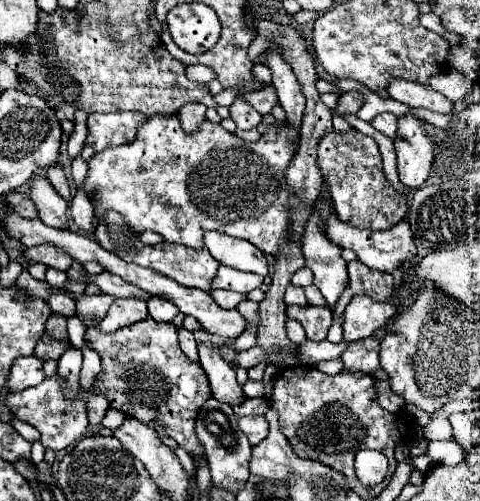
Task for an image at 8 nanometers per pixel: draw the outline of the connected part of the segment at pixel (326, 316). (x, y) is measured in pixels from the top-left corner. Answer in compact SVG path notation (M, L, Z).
M289 305L287 307L287 317L297 319L305 329L307 339L311 339L311 341L323 341L327 337L329 327L333 325L333 315L327 307Z

